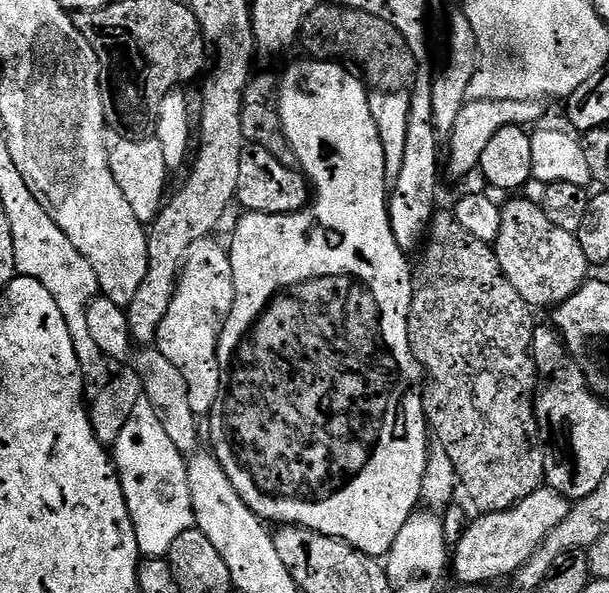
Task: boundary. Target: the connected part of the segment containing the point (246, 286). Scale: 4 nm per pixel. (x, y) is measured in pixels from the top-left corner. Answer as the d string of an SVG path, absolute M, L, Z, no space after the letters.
M306 61L293 63L284 74L281 74L279 107L281 108L281 124L285 128L285 136L289 140L293 152L299 158L299 166L305 171L308 183L313 187L313 197L309 203L309 208L299 211L298 214L252 214L247 212L242 215L244 218L235 226L235 235L232 236L231 242L229 241L229 253L233 264L235 300L233 308L227 314L227 321L223 323L223 329L219 334L219 364L223 371L223 389L220 390L219 399L215 402L215 407L211 409L209 415L209 421L211 421L211 443L209 443L209 446L216 460L221 464L225 476L229 476L233 488L237 488L237 496L241 496L241 500L245 500L245 504L249 509L258 518L263 519L264 523L272 524L271 522L275 522L274 524L285 526L300 526L306 530L317 532L321 536L340 538L342 542L347 542L354 550L360 550L379 560L390 552L393 540L397 540L397 532L401 532L401 528L405 528L405 524L411 518L411 515L416 513L418 506L415 505L420 505L421 484L425 476L425 464L427 463L429 449L429 427L427 417L423 411L425 375L422 366L415 358L413 348L409 344L409 312L411 311L413 266L412 263L407 263L407 260L409 260L408 255L398 246L397 240L394 239L393 228L390 226L390 216L388 214L389 179L385 168L385 148L381 146L381 132L377 132L377 120L373 120L371 94L368 87L358 74L351 73L345 66L339 66L335 62Z

